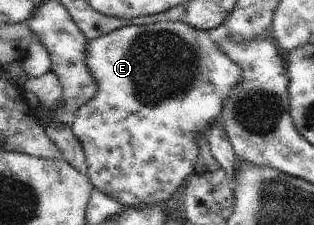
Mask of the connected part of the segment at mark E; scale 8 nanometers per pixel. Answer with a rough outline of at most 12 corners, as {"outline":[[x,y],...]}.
{"outline":[[183,22],[90,40],[71,129],[124,208],[168,201],[242,69]]}

